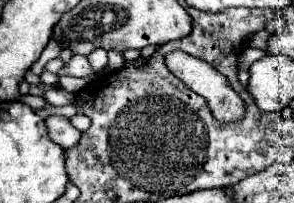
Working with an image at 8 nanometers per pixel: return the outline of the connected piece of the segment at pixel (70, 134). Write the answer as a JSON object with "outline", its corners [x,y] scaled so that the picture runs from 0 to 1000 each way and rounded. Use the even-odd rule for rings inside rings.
{"outline":[[[163,576],[156,626],[163,626],[163,675],[211,734],[252,724],[272,685],[272,645],[245,626],[245,606],[224,576]]]}

